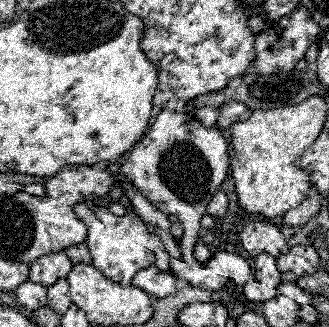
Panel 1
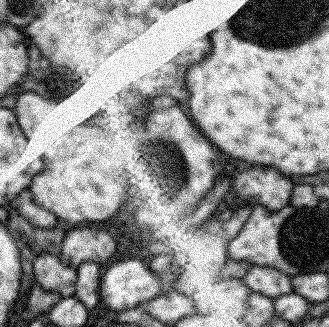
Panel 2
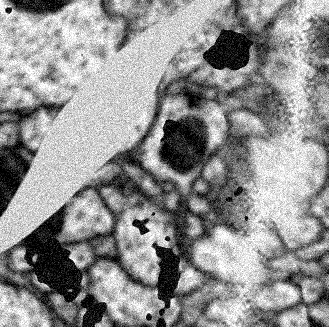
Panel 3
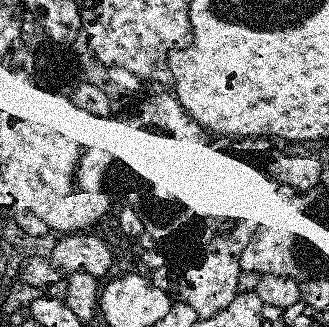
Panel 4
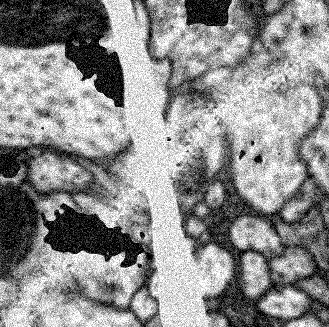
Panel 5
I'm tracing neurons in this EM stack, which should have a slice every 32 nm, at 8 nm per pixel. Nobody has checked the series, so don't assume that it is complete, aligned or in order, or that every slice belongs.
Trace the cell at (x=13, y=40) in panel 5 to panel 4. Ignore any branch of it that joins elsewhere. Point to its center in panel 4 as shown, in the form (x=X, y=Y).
(x=284, y=61)

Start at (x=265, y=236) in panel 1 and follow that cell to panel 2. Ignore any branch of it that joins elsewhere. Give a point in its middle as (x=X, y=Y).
(x=92, y=244)

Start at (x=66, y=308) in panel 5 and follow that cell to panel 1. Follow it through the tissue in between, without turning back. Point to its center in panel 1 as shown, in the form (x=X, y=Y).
(x=102, y=303)

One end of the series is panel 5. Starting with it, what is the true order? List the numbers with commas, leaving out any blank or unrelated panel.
5, 4, 3, 2, 1

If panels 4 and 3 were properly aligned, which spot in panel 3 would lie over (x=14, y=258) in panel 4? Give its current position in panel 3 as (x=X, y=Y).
(x=328, y=278)

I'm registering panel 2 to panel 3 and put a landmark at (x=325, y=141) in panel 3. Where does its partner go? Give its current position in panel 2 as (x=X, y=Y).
(x=19, y=92)

